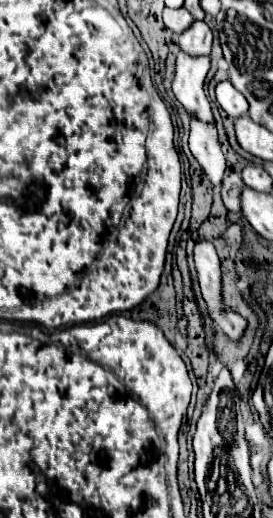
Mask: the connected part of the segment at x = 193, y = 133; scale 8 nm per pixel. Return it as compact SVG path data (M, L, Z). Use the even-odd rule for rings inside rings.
M200 121L190 123L190 151L208 175L210 183L214 189L220 189L222 185L222 175L226 169L224 155L220 151L218 135L214 125L204 125Z

